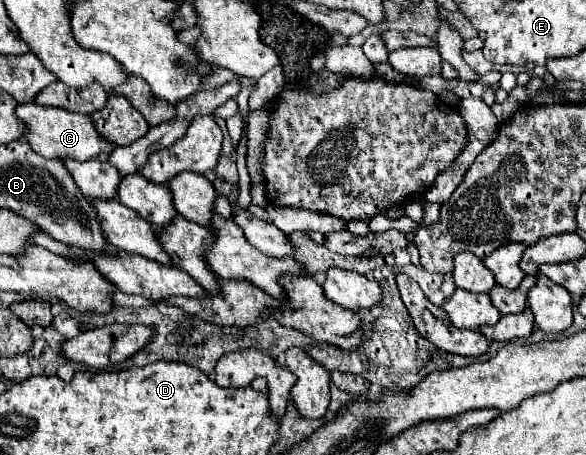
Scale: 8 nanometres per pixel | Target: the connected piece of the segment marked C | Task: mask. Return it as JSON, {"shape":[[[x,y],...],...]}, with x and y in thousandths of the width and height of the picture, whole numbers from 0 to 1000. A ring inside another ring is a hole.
{"shape":[[[38,226],[27,235],[27,253],[48,275],[44,288],[44,310],[68,336],[72,345],[82,349],[130,349],[130,354],[150,354],[157,345],[167,345],[171,336],[191,336],[198,323],[184,305],[164,292],[160,266],[154,253],[137,253],[123,248],[102,235],[72,235],[61,226]]]}

